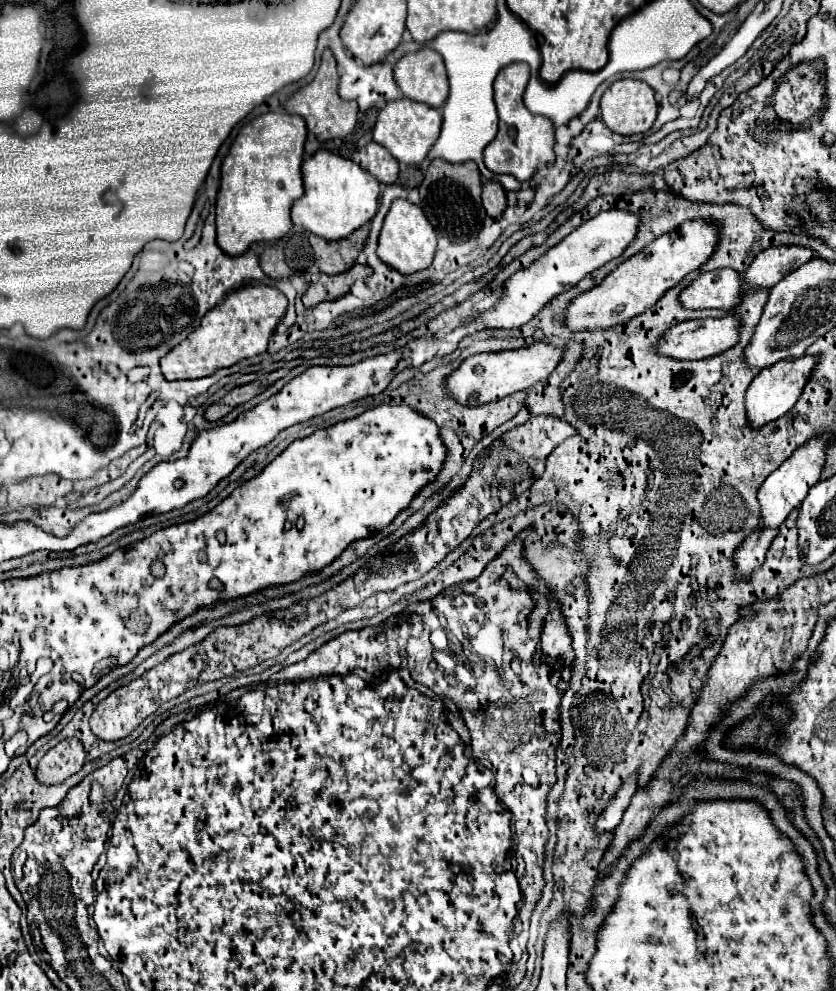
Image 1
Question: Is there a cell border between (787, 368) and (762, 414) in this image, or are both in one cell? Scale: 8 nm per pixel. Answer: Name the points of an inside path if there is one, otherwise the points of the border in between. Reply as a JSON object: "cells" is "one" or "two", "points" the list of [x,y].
{"cells":"one","points":[[779,376]]}

